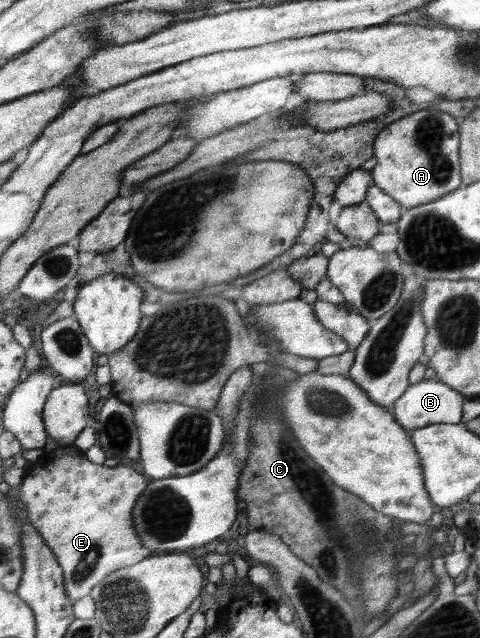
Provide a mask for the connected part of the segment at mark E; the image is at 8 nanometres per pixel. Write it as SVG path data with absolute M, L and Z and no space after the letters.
M74 445L44 452L25 473L19 486L21 503L25 505L32 525L60 562L65 589L74 603L90 595L92 588L110 573L138 564L152 555L152 551L142 545L137 530L133 528L133 509L145 488L146 479L134 471L134 465L96 464Z

